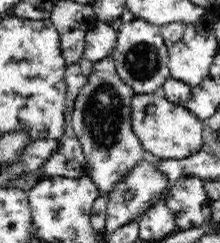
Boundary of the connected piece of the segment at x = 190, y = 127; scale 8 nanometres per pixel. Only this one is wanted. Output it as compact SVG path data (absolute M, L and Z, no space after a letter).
M160 92L135 94L131 100L131 127L149 157L182 160L202 151L202 121L185 106L172 104Z

